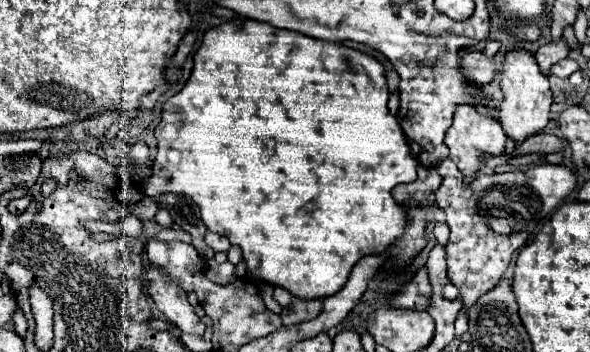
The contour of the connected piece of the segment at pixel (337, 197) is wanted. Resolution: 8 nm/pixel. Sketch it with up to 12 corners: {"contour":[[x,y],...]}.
{"contour":[[236,17],[165,102],[147,196],[331,296],[427,222],[385,66]]}

